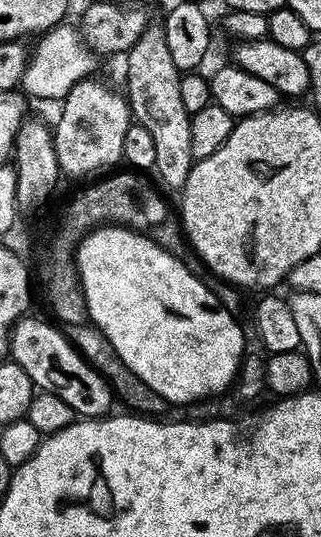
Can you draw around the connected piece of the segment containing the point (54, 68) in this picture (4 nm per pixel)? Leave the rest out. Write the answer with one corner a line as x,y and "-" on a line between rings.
71,22
56,25
37,43
21,85
22,91
30,99
62,102
80,82
92,79
97,74
99,60
89,48
82,30
71,25

